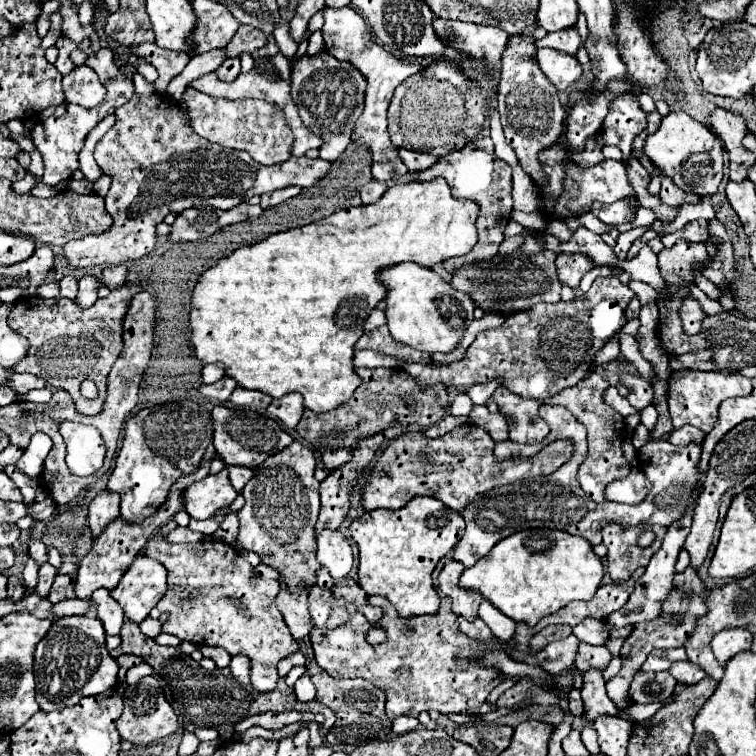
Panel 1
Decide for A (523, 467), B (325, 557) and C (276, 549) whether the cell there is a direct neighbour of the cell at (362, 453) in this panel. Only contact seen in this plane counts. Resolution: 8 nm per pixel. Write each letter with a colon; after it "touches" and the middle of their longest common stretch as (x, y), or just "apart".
A: touches (400, 435)
B: touches (326, 529)
C: touches (319, 508)

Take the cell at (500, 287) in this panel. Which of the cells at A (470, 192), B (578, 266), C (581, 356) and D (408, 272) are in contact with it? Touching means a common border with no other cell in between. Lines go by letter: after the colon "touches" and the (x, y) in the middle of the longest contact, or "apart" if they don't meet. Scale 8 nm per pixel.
A: touches (474, 262)
B: touches (556, 270)
C: touches (533, 306)
D: touches (463, 292)

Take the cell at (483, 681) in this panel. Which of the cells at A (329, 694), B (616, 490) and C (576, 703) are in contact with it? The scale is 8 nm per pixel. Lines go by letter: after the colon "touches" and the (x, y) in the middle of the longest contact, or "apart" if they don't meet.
A: touches (366, 680)
B: apart
C: apart

